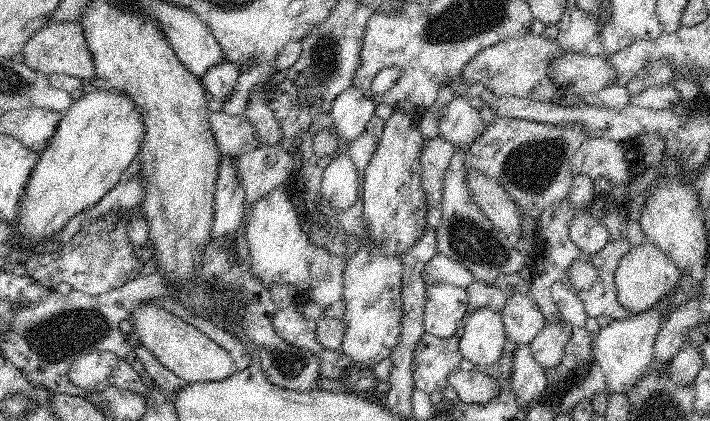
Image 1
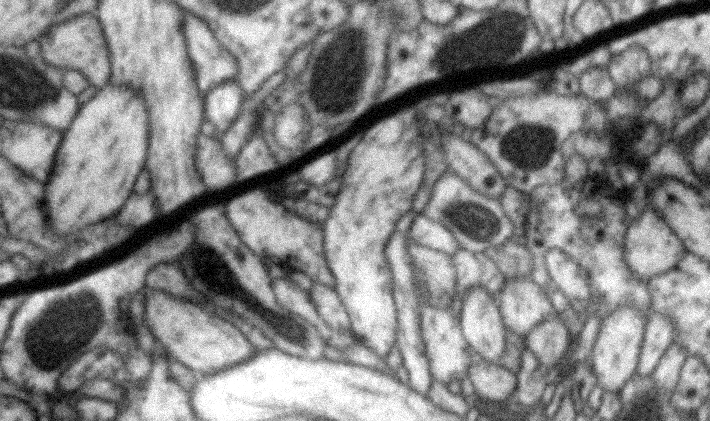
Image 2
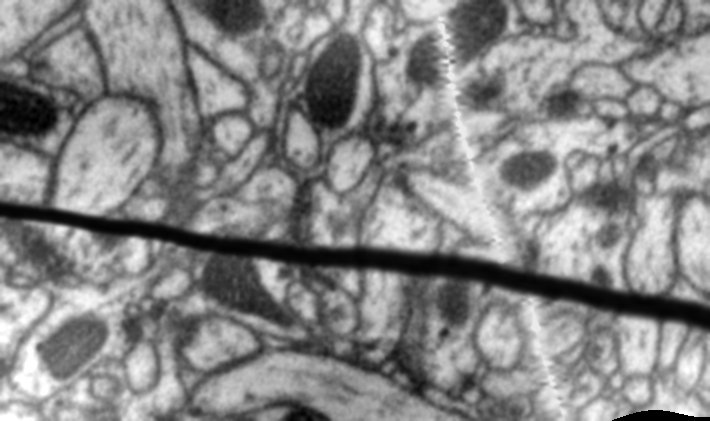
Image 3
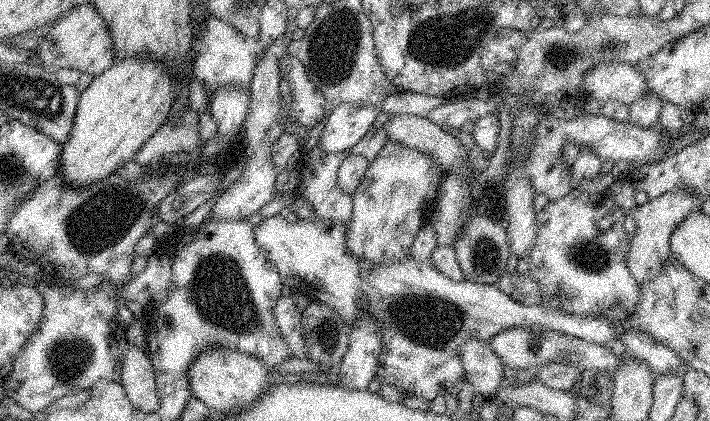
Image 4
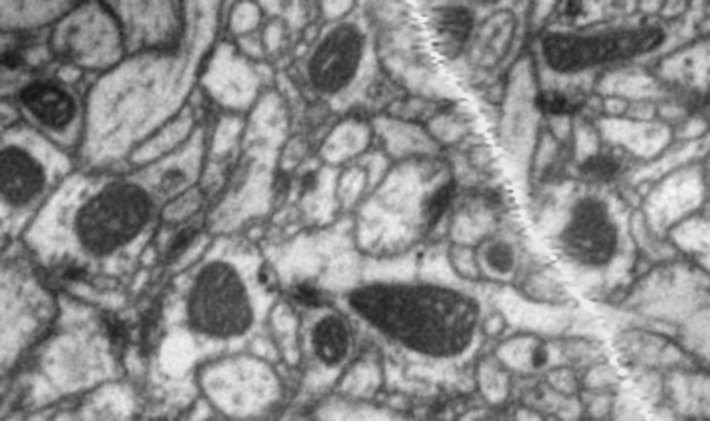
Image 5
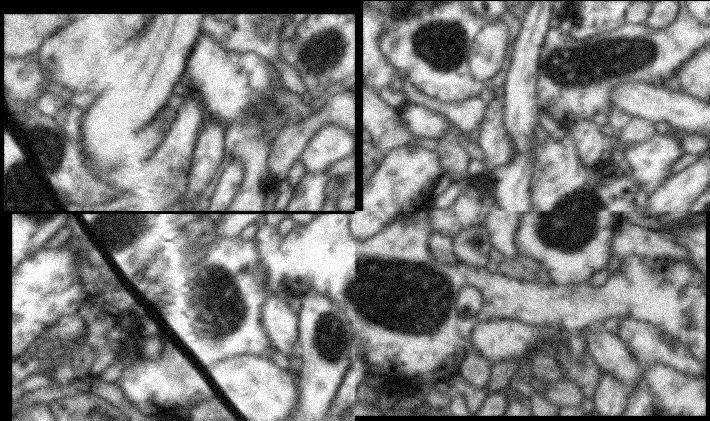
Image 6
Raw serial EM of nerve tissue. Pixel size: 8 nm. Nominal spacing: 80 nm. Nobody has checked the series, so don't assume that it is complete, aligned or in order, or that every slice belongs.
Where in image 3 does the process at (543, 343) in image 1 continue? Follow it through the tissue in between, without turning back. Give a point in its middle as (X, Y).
(561, 333)

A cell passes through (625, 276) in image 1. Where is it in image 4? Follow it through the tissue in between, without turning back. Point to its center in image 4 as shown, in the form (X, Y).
(656, 220)

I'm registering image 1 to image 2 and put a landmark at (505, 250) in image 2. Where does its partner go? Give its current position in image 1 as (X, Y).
(514, 282)

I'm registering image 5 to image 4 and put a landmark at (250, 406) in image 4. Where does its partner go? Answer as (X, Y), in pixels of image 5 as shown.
(253, 404)

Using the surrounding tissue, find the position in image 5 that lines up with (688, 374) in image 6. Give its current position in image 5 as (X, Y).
(698, 380)

